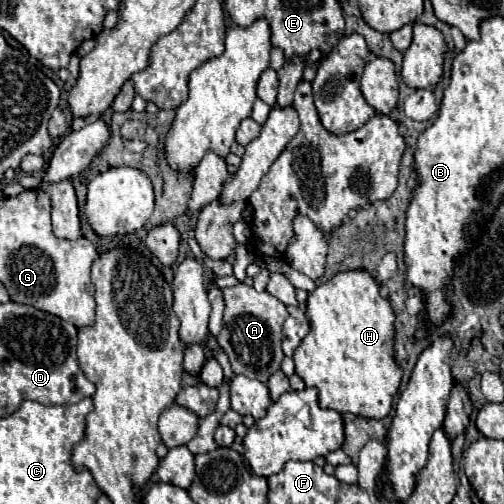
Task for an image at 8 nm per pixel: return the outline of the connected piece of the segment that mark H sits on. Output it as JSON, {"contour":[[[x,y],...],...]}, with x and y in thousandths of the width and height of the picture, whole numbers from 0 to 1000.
{"contour":[[[687,536],[663,544],[655,556],[635,560],[607,595],[607,623],[615,635],[615,659],[599,683],[583,694],[587,742],[607,766],[631,770],[631,794],[639,810],[659,810],[675,821],[698,817],[722,829],[766,829],[782,782],[790,778],[798,730],[782,710],[782,615],[770,591],[758,591],[754,563],[730,536]]]}

